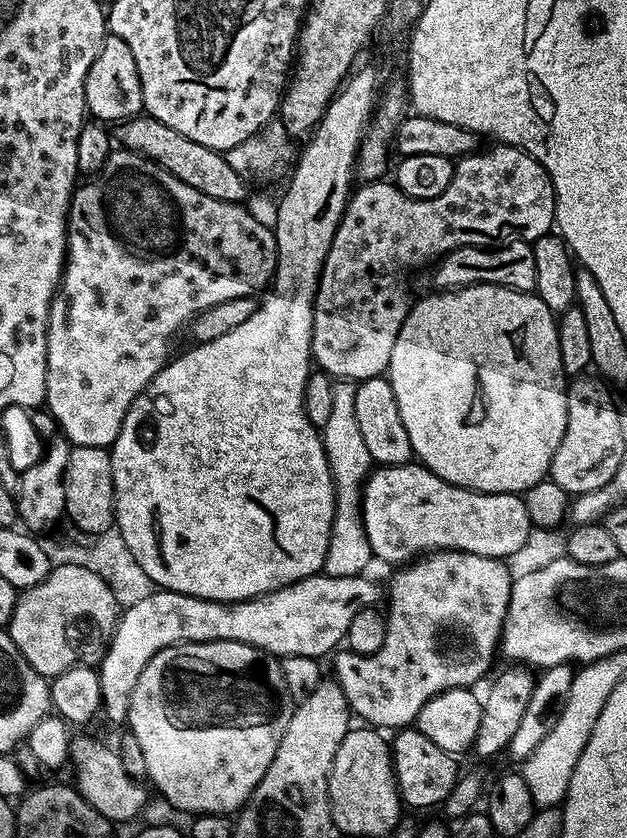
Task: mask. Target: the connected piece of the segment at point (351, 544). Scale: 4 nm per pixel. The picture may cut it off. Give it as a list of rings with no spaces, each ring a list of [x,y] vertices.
[[[335,381],[333,411],[330,421],[322,429],[321,440],[327,462],[331,468],[335,486],[335,516],[331,524],[330,546],[327,548],[323,571],[330,577],[354,577],[361,575],[369,562],[373,561],[369,539],[366,538],[365,526],[361,518],[360,502],[363,496],[363,483],[373,467],[366,442],[358,428],[357,414],[354,413],[356,384],[353,381]]]

